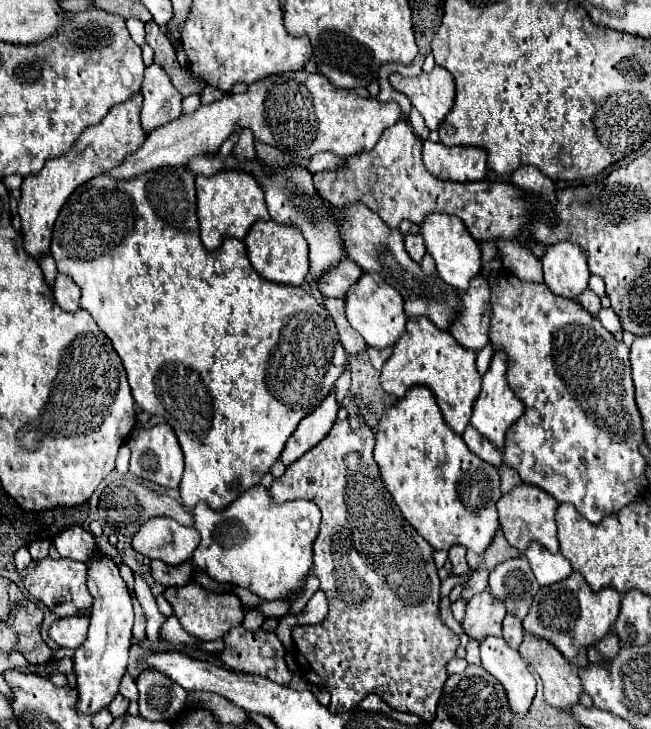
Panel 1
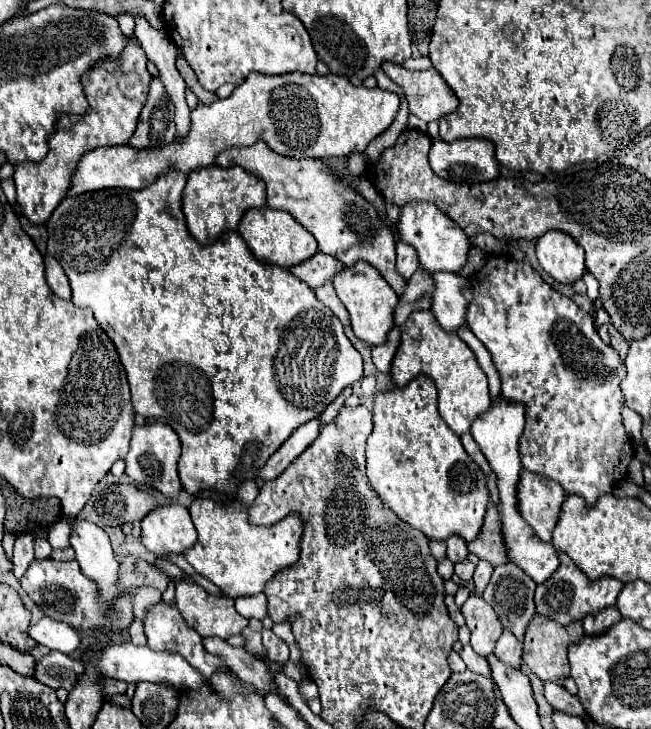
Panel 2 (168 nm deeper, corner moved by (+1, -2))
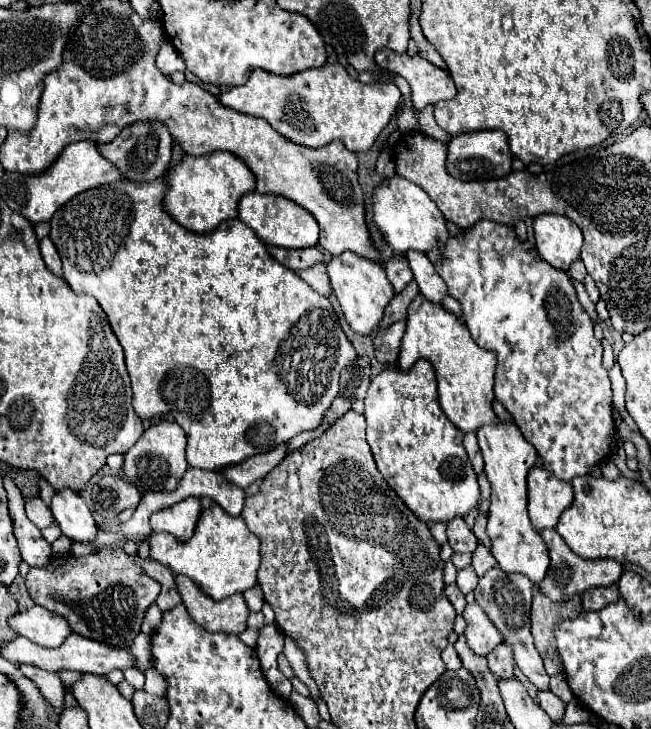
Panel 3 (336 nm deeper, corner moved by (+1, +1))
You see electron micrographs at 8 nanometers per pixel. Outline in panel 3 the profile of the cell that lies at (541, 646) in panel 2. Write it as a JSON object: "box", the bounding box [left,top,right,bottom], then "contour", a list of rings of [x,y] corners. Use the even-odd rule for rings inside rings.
{"box":[531,591,583,657],"contour":[[[535,591],[533,607],[531,607],[531,635],[535,639],[535,647],[541,657],[555,657],[557,655],[557,639],[555,639],[555,625],[565,619],[579,617],[583,611],[581,597],[573,597],[565,605],[555,605],[551,599]]]}

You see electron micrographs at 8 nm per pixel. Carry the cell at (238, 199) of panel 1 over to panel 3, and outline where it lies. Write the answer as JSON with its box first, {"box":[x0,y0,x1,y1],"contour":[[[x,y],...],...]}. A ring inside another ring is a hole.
{"box":[165,153,255,233],"contour":[[[207,153],[201,157],[187,155],[177,167],[173,167],[173,175],[169,177],[169,193],[165,195],[165,209],[171,217],[193,233],[211,233],[225,219],[237,217],[239,199],[255,191],[253,171],[241,161],[233,157],[233,153]]]}

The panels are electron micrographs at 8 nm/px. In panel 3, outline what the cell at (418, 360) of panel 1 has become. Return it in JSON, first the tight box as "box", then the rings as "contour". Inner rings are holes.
{"box":[399,295,497,433],"contour":[[[419,295],[417,299],[413,299],[413,303],[409,305],[407,311],[407,329],[401,341],[401,349],[399,349],[399,369],[401,371],[409,371],[413,367],[415,361],[425,359],[433,365],[435,375],[437,375],[437,391],[439,391],[439,405],[445,411],[445,415],[449,417],[449,421],[459,427],[463,433],[467,431],[477,431],[481,425],[493,423],[497,421],[491,403],[493,403],[493,375],[495,375],[495,355],[481,349],[473,339],[469,329],[451,313],[447,313],[443,307],[429,303],[423,295]]]}

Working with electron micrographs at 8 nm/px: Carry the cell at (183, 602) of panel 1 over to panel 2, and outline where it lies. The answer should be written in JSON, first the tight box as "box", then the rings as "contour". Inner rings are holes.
{"box":[175,580,249,640],"contour":[[[179,580],[175,584],[175,604],[177,604],[177,610],[181,612],[181,616],[185,618],[185,622],[197,630],[203,638],[207,636],[217,636],[217,638],[223,638],[227,640],[229,636],[233,634],[241,634],[241,630],[249,624],[247,618],[243,618],[241,614],[237,614],[235,610],[235,604],[231,598],[225,598],[225,596],[213,596],[213,594],[207,594],[201,586],[197,584],[191,584],[191,582],[185,582],[185,580]]]}

